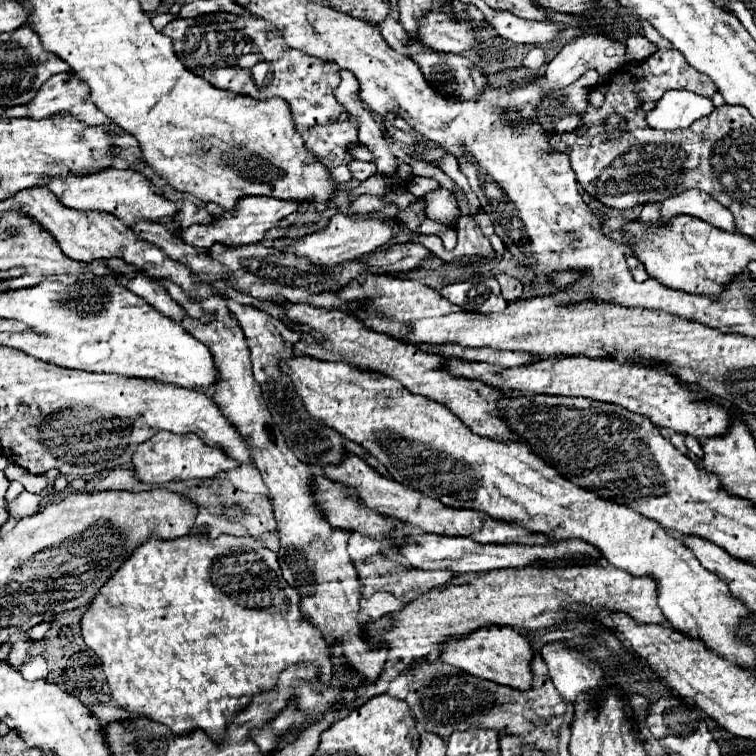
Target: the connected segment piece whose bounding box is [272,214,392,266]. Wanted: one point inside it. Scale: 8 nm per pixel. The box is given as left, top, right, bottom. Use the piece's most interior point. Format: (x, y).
(344, 240)

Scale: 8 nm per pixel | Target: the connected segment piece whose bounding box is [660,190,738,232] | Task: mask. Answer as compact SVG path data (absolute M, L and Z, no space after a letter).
M686 190L682 194L666 198L662 202L660 220L666 222L676 214L690 214L726 232L738 232L734 230L734 220L732 220L730 210L726 210L720 202L716 202L714 198L710 198L710 194L702 190Z

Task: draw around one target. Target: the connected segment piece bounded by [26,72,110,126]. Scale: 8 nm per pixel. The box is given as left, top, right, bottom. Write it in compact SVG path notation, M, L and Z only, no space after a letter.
M72 72L54 74L42 84L42 90L26 104L28 116L34 120L42 120L60 112L68 112L70 116L78 118L88 126L108 124L106 118L90 100L88 86L80 82Z

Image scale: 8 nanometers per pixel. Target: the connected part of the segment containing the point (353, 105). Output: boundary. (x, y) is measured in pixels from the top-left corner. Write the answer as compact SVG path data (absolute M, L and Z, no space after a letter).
M342 70L340 72L340 84L338 88L334 90L334 96L336 100L346 108L346 112L354 118L358 118L362 112L364 112L364 106L358 98L358 82L354 78L354 74L350 74L348 70Z

